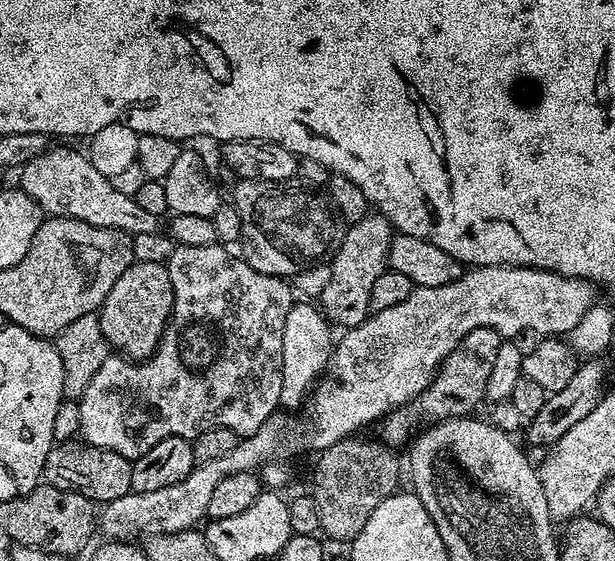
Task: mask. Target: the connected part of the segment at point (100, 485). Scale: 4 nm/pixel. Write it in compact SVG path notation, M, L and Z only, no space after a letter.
M80 438L66 440L50 450L43 479L58 490L77 492L87 500L106 505L132 491L132 461L122 454L114 454L114 450L102 450L102 446L86 444Z

